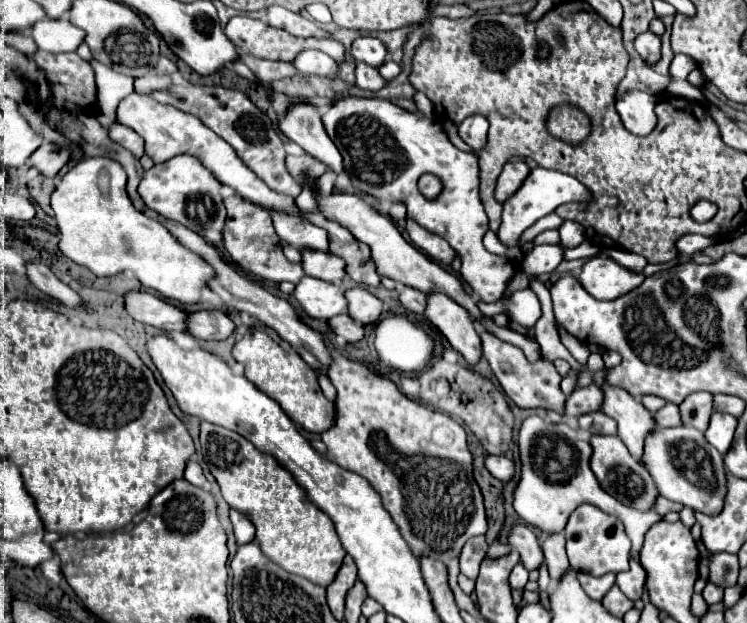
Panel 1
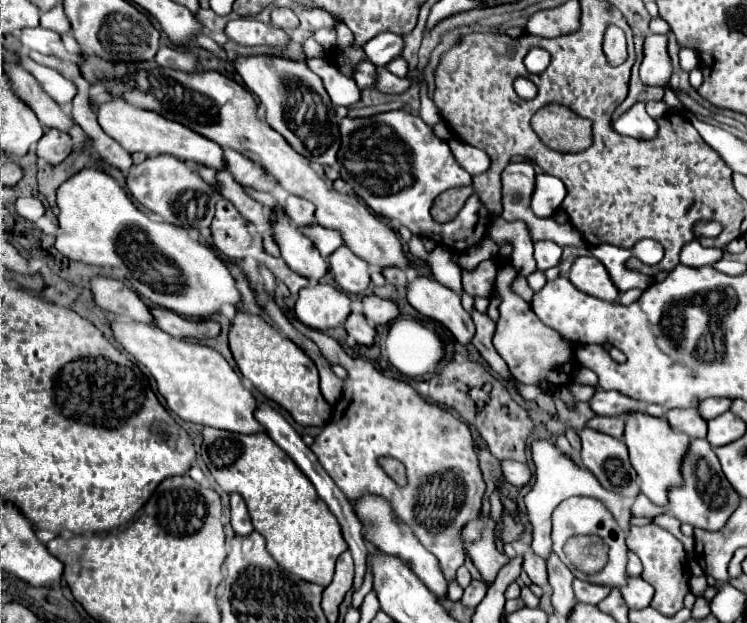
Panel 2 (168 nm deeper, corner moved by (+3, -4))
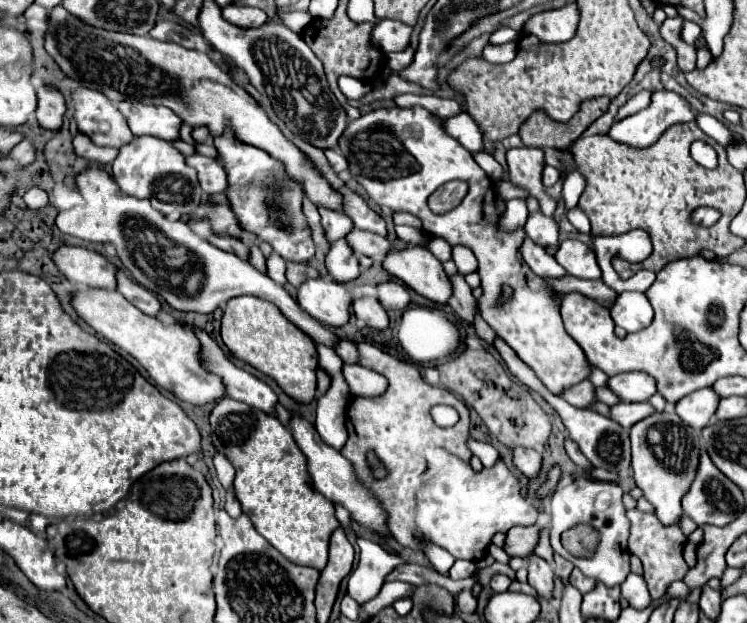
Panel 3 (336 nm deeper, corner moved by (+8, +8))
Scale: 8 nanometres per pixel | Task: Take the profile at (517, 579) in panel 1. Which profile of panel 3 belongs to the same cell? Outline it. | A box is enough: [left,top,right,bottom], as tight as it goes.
[490,574,512,592]

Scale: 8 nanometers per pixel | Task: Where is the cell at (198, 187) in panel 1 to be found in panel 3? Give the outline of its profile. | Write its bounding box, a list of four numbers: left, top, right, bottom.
[112,136,204,216]

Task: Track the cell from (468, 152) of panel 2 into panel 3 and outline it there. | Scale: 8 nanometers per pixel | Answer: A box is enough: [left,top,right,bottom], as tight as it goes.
[474,152,504,180]

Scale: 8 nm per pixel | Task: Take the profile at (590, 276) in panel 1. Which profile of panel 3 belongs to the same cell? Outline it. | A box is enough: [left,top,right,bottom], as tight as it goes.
[554,240,600,278]

